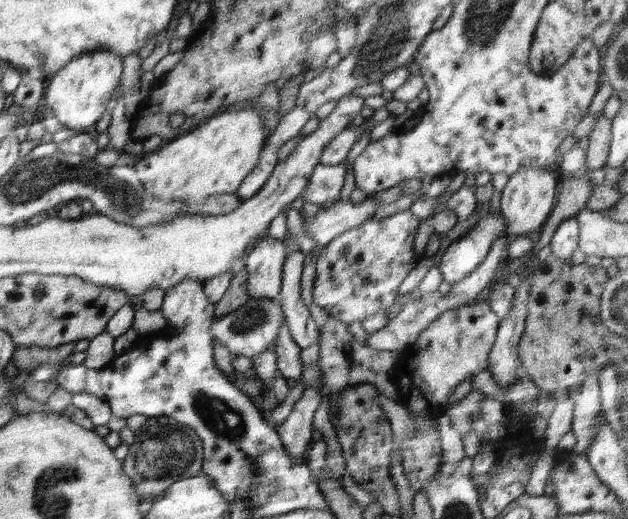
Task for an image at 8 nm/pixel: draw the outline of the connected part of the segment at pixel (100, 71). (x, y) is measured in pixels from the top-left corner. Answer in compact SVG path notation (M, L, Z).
M85 52L71 59L65 67L50 76L47 93L43 97L45 111L56 117L62 127L75 133L85 133L93 127L107 109L113 90L117 90L123 75L121 57L111 52Z

